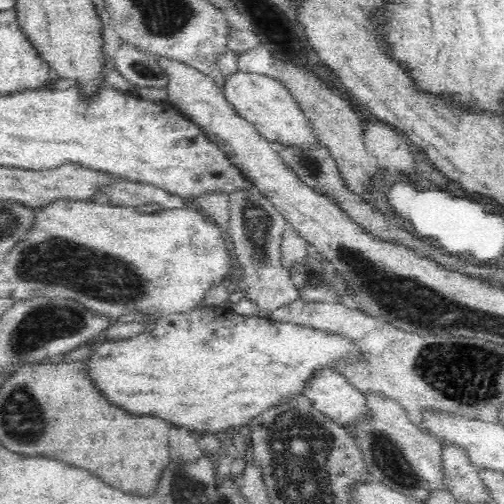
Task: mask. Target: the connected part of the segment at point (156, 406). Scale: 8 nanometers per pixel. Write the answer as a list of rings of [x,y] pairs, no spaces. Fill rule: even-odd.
[[[198,306],[192,308],[192,310],[174,312],[164,317],[158,316],[155,320],[154,328],[151,331],[142,330],[139,334],[124,339],[95,341],[92,352],[87,357],[88,360],[82,360],[82,362],[86,364],[86,376],[84,377],[92,380],[92,385],[98,388],[98,392],[112,406],[118,406],[122,410],[128,410],[134,416],[156,416],[156,418],[162,418],[162,420],[170,422],[176,428],[200,430],[200,433],[218,433],[222,432],[222,430],[232,431],[234,428],[250,422],[250,418],[254,418],[254,414],[260,414],[262,410],[266,410],[266,406],[270,406],[270,402],[278,402],[280,398],[288,398],[290,394],[300,394],[302,382],[306,382],[306,378],[310,378],[310,372],[312,370],[316,370],[318,366],[329,366],[332,359],[339,358],[340,355],[347,354],[350,350],[350,341],[346,341],[344,337],[332,335],[321,330],[294,323],[278,322],[270,318],[258,317],[257,315],[240,316],[240,314],[226,307]]]

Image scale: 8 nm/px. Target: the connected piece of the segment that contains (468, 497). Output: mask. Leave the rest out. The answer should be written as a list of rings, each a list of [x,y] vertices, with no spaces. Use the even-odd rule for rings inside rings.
[[[442,443],[440,446],[442,461],[442,483],[444,488],[460,502],[474,503],[491,500],[484,488],[482,479],[478,477],[476,467],[468,461],[466,451],[452,443]]]

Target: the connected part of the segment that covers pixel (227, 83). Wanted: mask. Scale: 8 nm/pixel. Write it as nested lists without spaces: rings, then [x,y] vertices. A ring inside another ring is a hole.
[[[234,70],[230,74],[224,74],[224,84],[222,84],[222,96],[228,105],[234,109],[235,114],[246,120],[262,139],[270,143],[278,142],[282,145],[310,145],[315,142],[315,135],[310,124],[301,114],[300,107],[280,84],[280,81],[268,77],[265,74],[256,74],[244,70]]]

